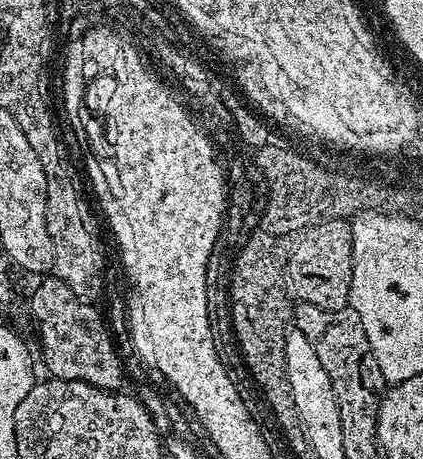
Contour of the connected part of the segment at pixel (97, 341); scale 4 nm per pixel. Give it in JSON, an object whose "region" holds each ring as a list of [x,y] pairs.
{"region":[[[48,275],[32,293],[32,317],[36,320],[36,329],[40,332],[40,349],[44,352],[44,365],[51,376],[58,381],[85,381],[99,389],[113,391],[121,388],[120,380],[124,377],[124,369],[120,366],[120,357],[116,354],[113,334],[106,324],[105,318],[96,310],[95,304],[78,299],[70,287],[55,275]]]}

